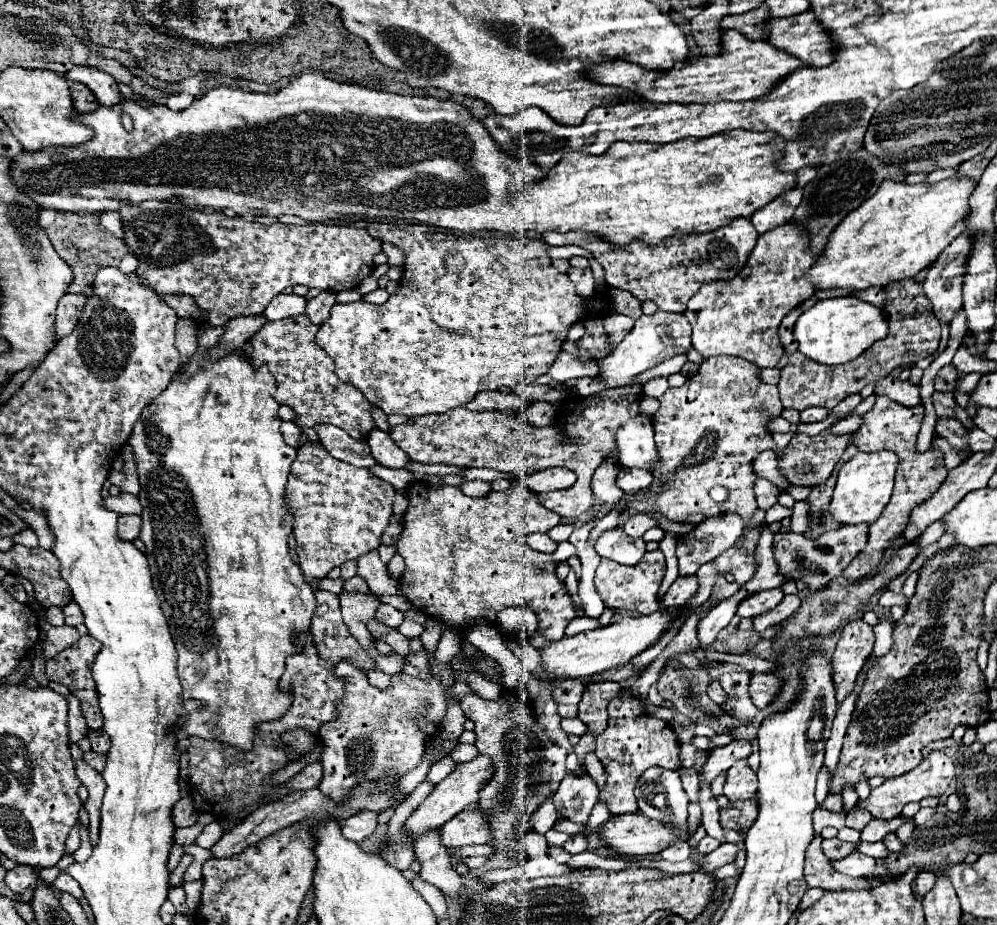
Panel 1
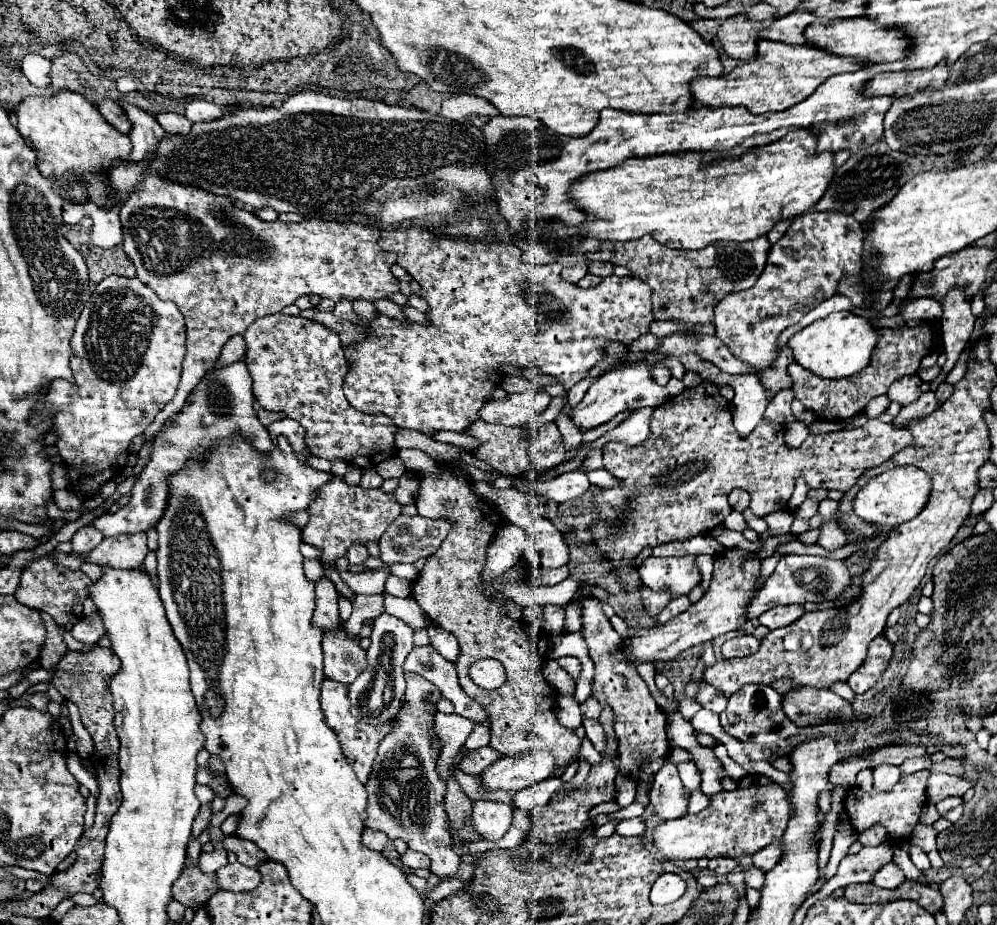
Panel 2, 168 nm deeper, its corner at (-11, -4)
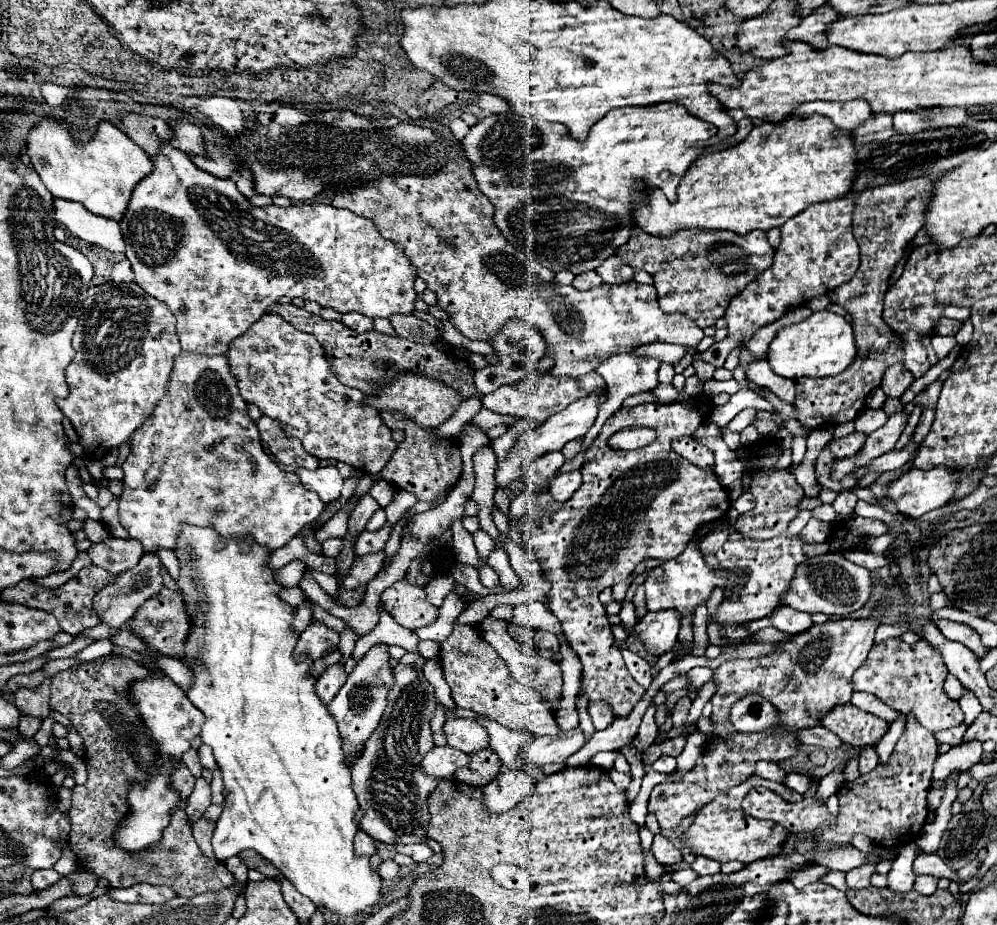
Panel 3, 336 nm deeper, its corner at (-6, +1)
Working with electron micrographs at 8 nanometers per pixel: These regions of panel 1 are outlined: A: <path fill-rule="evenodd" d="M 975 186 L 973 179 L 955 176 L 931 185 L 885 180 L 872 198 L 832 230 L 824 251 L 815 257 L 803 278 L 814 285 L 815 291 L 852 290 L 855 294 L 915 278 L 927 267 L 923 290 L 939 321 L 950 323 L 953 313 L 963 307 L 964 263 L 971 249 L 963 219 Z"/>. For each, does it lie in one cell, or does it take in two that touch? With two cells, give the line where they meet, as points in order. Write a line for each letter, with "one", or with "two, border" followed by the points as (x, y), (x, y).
A: two, border (963, 233), (960, 233), (926, 266)

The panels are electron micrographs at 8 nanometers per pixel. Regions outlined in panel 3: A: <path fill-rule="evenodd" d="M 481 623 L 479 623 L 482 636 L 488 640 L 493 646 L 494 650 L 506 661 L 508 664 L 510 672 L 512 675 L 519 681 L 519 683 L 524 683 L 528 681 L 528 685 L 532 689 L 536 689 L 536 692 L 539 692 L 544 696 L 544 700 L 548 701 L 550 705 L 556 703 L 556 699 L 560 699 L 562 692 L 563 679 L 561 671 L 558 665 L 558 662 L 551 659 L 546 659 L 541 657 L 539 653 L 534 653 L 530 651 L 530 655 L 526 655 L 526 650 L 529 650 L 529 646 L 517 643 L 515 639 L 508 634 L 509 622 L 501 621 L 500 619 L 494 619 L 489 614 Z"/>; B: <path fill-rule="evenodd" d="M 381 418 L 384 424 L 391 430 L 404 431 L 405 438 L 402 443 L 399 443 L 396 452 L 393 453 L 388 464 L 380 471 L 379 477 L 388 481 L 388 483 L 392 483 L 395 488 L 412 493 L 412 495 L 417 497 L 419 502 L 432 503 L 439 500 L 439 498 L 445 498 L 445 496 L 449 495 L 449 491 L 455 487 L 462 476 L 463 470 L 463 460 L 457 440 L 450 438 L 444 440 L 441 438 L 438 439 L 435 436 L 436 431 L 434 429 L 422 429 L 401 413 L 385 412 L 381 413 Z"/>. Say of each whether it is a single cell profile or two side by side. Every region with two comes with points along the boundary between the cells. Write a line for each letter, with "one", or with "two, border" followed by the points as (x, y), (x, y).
A: one
B: one

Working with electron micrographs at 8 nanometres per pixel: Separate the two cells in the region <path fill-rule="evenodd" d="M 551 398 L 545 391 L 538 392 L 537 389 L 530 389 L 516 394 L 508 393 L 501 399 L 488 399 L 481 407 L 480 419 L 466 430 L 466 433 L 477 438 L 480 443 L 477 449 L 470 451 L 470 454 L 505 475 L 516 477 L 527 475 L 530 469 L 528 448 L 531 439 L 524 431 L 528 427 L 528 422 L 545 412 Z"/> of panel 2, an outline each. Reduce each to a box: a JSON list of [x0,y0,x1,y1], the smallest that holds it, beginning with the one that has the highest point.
[[479,389,551,427],[466,419,531,475]]

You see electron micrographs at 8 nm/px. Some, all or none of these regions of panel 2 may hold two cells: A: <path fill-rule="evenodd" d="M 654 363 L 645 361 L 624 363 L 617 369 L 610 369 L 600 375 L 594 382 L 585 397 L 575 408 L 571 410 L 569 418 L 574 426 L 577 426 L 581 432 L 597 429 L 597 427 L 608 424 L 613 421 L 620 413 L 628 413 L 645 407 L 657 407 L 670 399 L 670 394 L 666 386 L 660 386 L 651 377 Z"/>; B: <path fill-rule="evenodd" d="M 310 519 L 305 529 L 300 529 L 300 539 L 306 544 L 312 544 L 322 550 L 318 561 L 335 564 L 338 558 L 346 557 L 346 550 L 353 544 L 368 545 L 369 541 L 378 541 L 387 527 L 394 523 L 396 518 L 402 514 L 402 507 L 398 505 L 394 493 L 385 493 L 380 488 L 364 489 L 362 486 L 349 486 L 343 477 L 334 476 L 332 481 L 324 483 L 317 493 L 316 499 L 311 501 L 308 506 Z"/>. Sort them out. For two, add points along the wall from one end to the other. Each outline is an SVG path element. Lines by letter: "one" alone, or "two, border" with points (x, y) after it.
A: one
B: one

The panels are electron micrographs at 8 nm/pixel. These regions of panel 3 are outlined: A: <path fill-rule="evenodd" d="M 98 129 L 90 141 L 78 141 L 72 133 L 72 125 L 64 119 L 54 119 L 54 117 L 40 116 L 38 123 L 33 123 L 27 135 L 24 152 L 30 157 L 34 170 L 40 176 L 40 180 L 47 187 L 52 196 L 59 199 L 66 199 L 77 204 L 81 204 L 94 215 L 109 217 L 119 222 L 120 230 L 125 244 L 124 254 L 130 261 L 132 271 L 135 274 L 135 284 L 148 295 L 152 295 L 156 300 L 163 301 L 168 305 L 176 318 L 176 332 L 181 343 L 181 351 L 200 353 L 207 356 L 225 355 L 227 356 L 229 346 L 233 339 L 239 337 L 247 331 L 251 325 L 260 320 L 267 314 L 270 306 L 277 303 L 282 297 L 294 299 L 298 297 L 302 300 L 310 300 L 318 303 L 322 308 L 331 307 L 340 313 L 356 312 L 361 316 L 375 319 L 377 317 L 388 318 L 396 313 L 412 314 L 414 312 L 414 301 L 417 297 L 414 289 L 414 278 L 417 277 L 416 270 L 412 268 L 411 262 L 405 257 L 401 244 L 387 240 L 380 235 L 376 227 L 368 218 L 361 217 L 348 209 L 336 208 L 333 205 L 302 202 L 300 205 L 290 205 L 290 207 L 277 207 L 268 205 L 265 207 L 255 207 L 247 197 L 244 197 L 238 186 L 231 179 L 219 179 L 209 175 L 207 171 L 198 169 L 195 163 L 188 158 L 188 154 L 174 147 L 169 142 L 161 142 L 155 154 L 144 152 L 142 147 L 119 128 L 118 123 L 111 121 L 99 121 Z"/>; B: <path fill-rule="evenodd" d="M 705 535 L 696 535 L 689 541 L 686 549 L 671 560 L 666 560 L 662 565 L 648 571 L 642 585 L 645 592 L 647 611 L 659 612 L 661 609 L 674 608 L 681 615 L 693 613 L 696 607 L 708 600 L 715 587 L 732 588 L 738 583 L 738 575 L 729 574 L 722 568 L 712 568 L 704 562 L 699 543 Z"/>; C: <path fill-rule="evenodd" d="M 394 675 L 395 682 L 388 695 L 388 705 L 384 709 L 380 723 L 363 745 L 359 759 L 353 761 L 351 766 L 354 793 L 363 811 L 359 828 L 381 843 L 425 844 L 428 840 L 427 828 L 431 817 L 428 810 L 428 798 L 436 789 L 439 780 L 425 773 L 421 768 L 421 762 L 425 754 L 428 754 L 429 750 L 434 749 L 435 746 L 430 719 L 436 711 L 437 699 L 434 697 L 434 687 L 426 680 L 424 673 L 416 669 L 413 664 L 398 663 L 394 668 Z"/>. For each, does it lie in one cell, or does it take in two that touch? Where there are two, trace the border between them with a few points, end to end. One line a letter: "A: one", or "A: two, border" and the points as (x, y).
A: two, border (148, 154), (152, 165), (151, 171), (132, 189), (119, 222)
B: one
C: one

